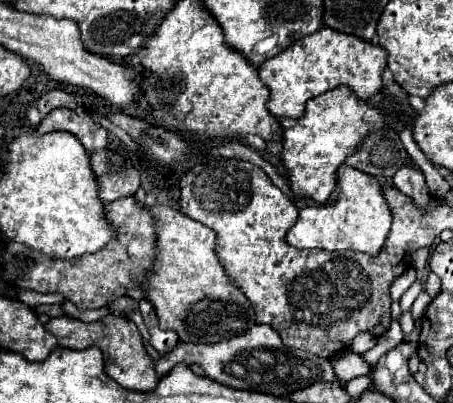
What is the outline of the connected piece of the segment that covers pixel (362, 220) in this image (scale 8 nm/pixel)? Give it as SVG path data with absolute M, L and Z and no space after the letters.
M338 168L338 182L342 186L342 194L332 206L316 206L302 208L298 222L290 228L286 240L290 246L298 250L324 248L324 250L358 250L366 254L380 254L386 236L392 226L392 212L388 208L388 200L384 198L382 186L374 176L360 172L356 168Z

